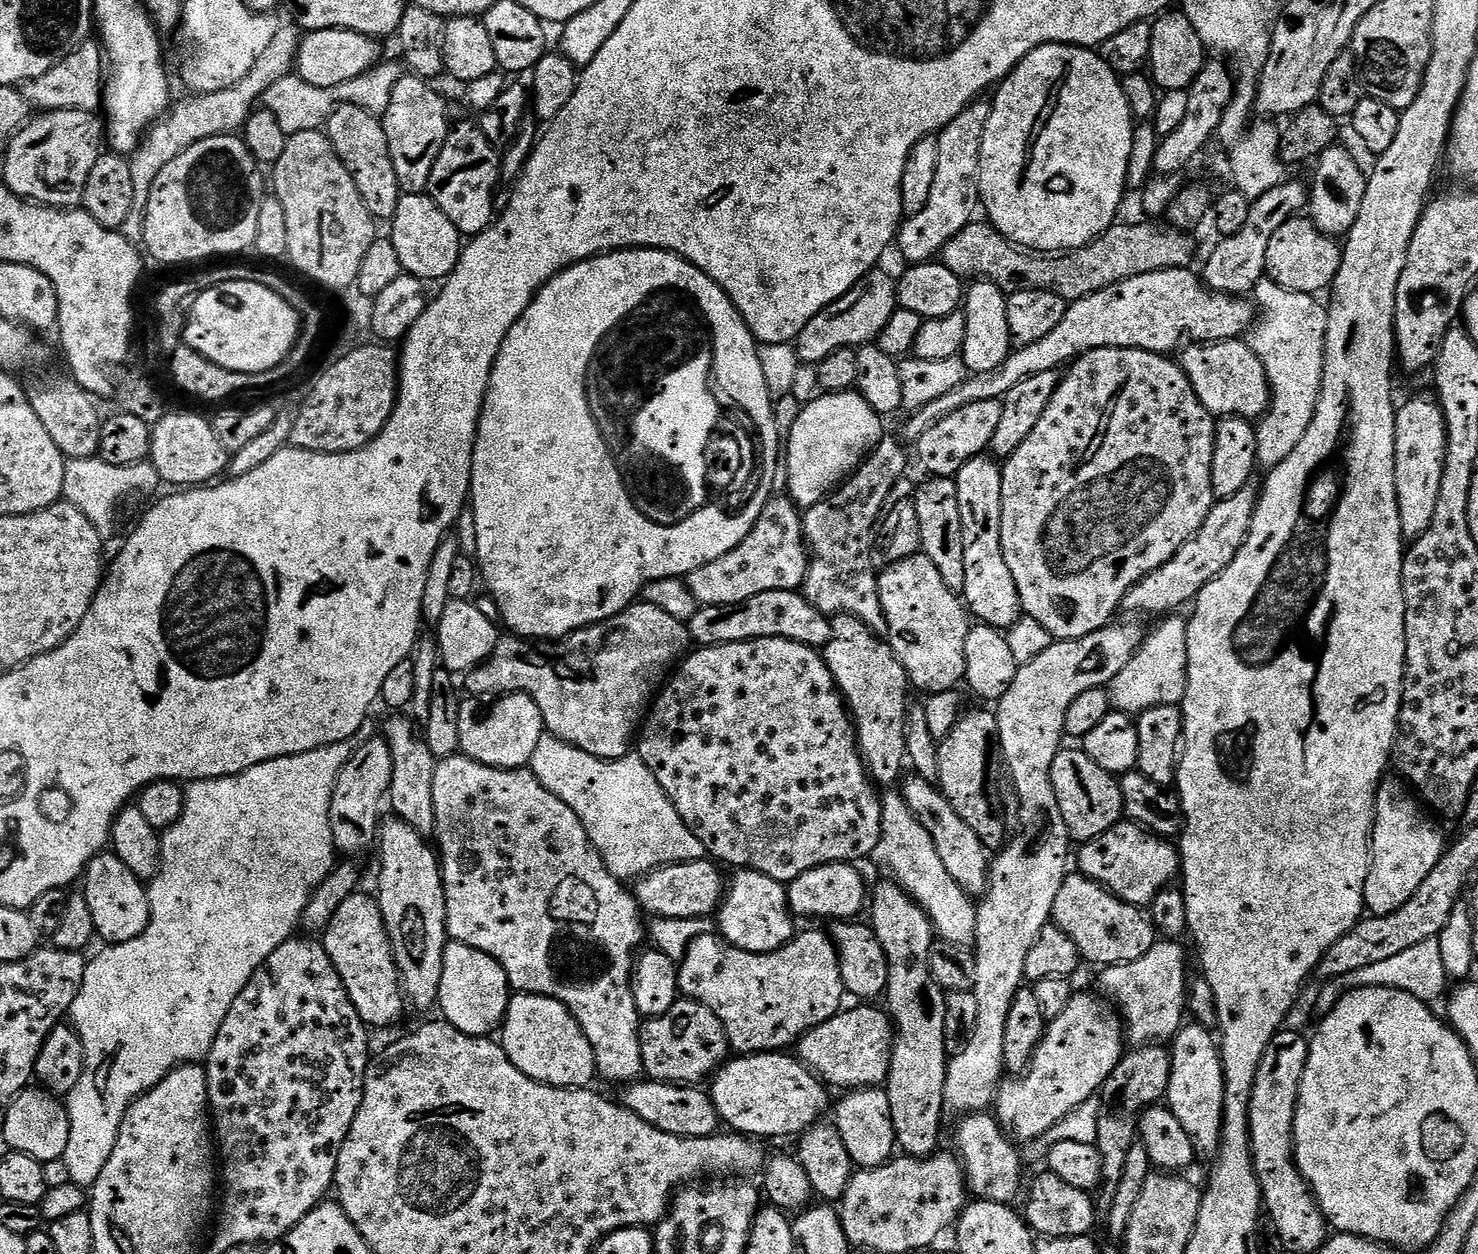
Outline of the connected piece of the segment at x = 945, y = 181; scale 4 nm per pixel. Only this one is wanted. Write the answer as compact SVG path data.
M987 99L976 100L954 122L950 122L935 137L938 142L938 166L934 173L934 187L930 190L930 199L926 207L913 216L907 217L898 229L898 245L908 259L909 265L927 264L935 261L944 251L944 247L954 234L962 231L967 224L973 223L981 211L980 203L980 151L982 134L986 134L986 122L992 113L992 105Z

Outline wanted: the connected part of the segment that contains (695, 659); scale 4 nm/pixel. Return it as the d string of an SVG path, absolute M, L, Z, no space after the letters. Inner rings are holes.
M758 638L733 644L697 647L684 657L655 697L638 733L638 755L642 762L646 762L650 774L658 778L658 786L662 786L674 810L678 810L682 822L686 822L694 838L702 842L705 853L721 865L733 864L733 869L736 870L761 872L778 883L787 885L794 878L798 878L798 874L806 874L806 870L814 870L818 866L850 864L864 859L867 861L880 841L882 796L880 792L876 793L877 785L869 776L864 758L860 755L860 743L856 740L856 726L852 714L823 655L802 642L786 638Z

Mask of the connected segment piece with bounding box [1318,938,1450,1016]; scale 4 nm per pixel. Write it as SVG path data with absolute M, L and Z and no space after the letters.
M1439 939L1424 941L1413 947L1403 950L1397 956L1387 958L1372 966L1350 971L1348 974L1340 975L1333 980L1321 985L1322 990L1318 998L1319 1015L1325 1016L1332 1012L1334 1006L1341 997L1360 988L1392 988L1400 989L1403 992L1414 994L1416 998L1427 1004L1434 1004L1434 1001L1441 998L1449 987L1450 981L1446 974L1442 961L1442 950Z

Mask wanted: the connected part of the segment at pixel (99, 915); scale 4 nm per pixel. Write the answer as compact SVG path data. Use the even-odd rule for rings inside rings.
M105 850L95 856L88 864L82 877L82 894L86 898L86 906L90 906L90 915L94 918L94 930L97 937L105 945L130 942L146 930L150 922L150 902L145 881L130 874L130 870L122 863L116 853Z

